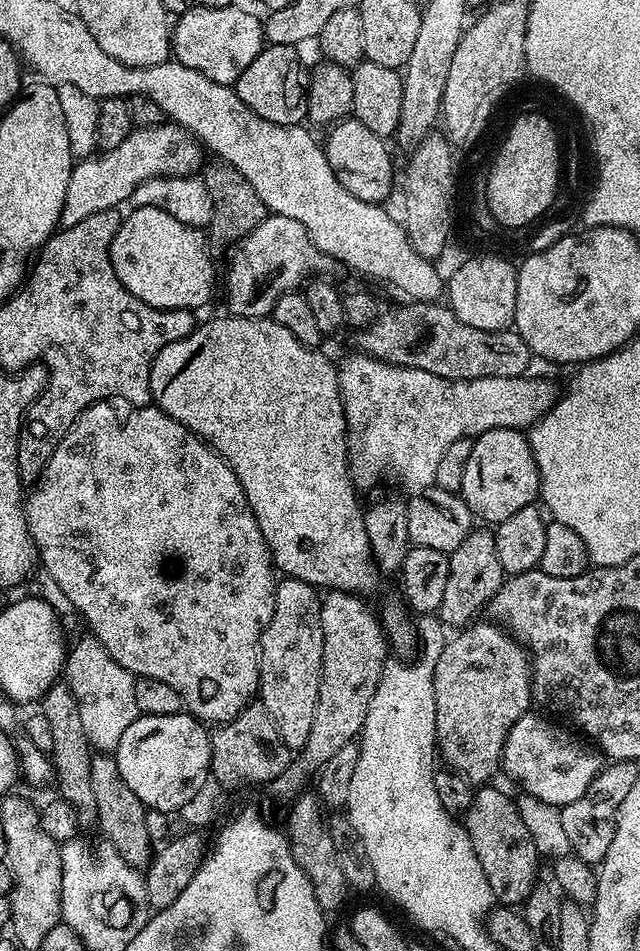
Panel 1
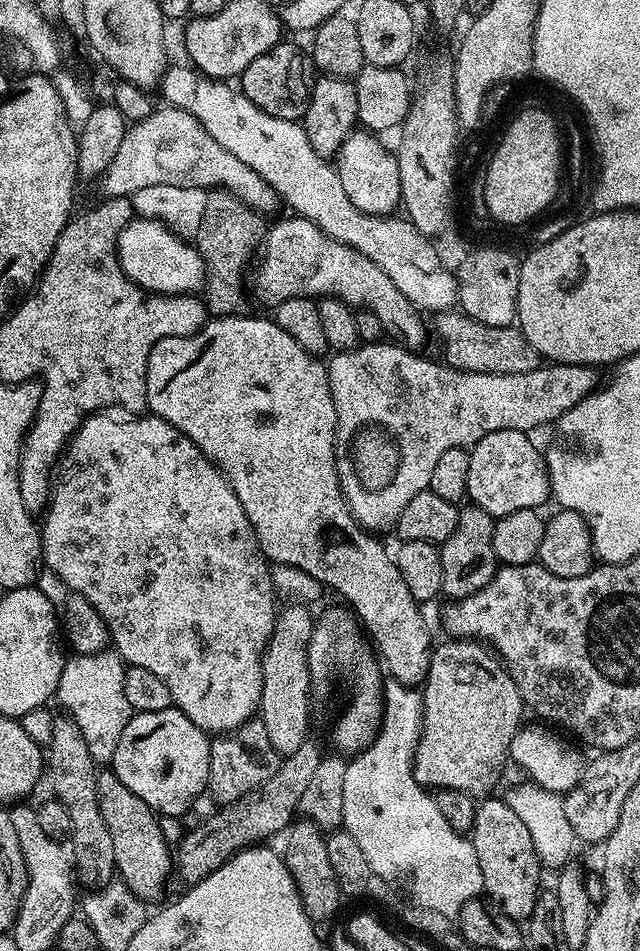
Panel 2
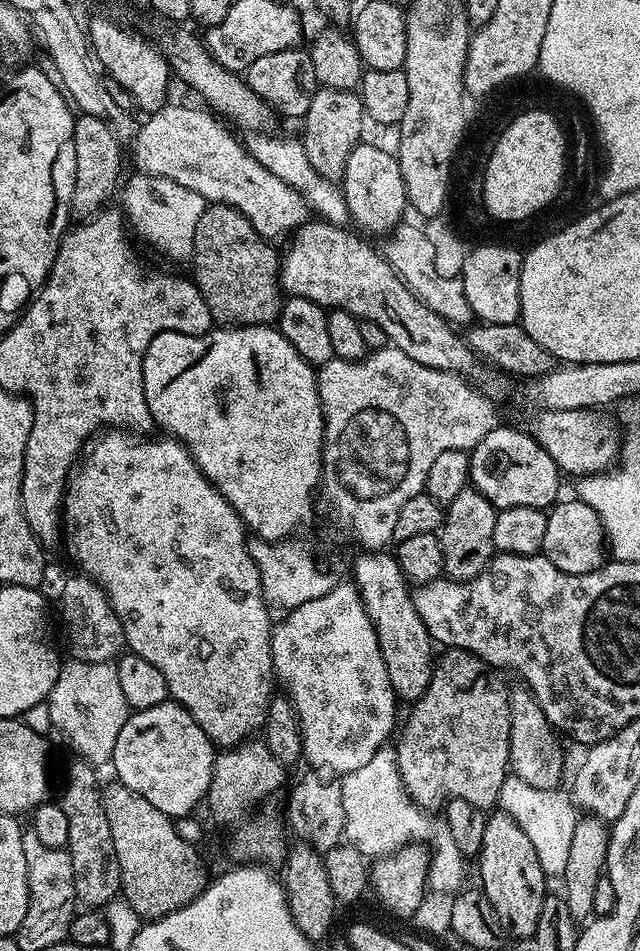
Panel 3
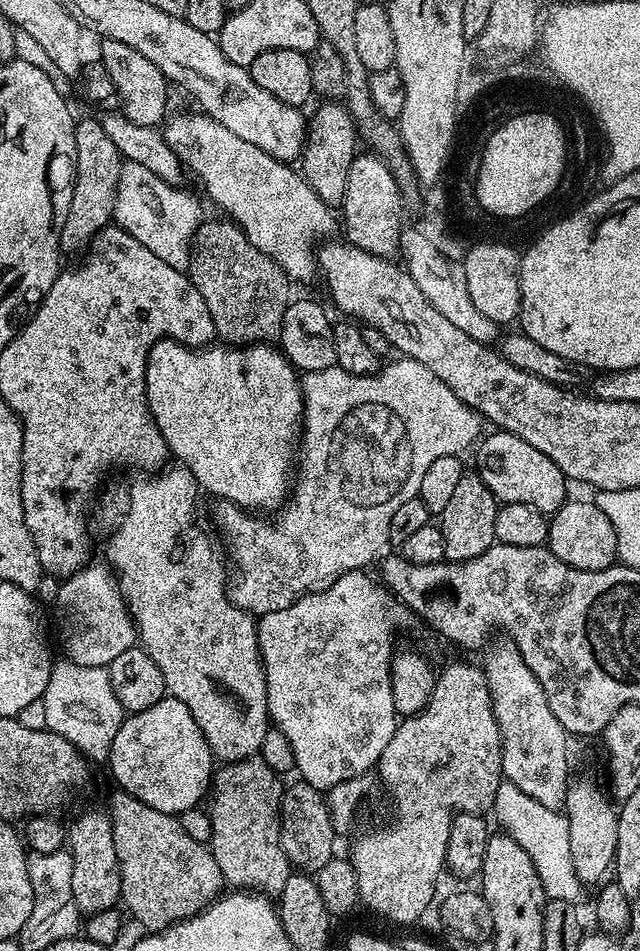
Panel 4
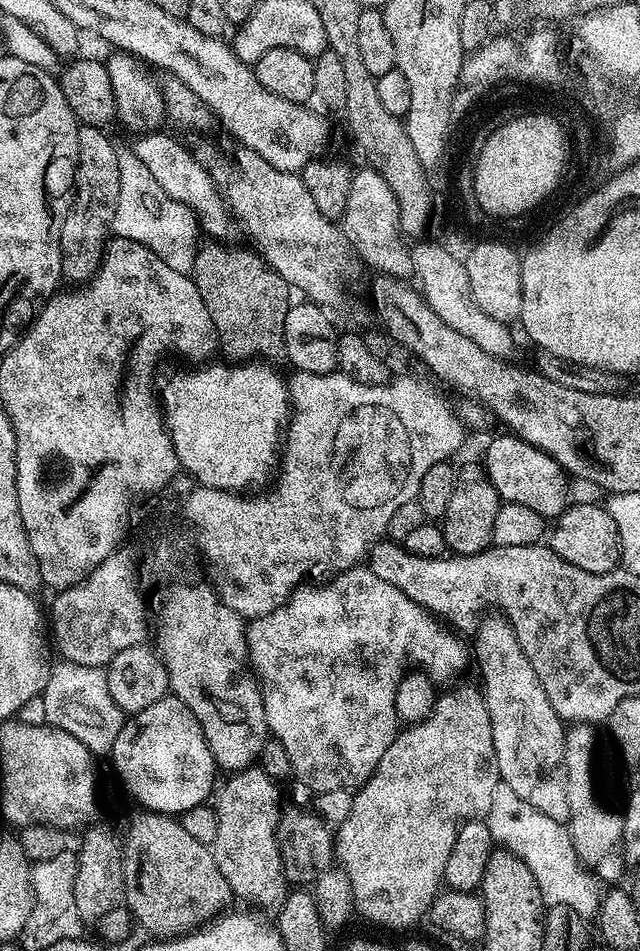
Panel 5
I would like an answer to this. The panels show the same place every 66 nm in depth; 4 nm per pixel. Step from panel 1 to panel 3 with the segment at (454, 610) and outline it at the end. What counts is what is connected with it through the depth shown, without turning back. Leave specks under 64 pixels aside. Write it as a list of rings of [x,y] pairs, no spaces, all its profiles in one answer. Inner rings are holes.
[[[471,486],[466,487],[446,506],[444,522],[438,533],[440,545],[442,546],[442,558],[444,559],[444,576],[449,580],[473,580],[486,565],[492,561],[494,549],[494,522],[498,509],[481,494],[478,489]]]

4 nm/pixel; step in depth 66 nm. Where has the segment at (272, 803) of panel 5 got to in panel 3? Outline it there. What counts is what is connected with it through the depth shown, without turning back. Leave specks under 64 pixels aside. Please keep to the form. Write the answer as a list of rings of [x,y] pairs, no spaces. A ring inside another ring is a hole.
[[[249,738],[242,744],[235,745],[221,751],[212,762],[212,777],[206,797],[206,805],[212,811],[212,816],[220,824],[228,824],[228,852],[236,862],[255,862],[260,866],[283,865],[284,857],[288,854],[289,845],[284,844],[286,828],[282,823],[282,816],[272,808],[260,808],[263,800],[268,800],[284,784],[285,765],[270,754],[263,739]]]

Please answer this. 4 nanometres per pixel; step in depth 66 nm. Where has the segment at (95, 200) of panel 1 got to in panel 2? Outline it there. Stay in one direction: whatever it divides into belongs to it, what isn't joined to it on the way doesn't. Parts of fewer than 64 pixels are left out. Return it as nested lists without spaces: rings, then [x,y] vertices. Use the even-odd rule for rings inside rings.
[[[171,106],[157,107],[142,122],[131,125],[122,138],[122,146],[118,146],[118,154],[106,166],[98,184],[104,191],[105,197],[114,196],[135,197],[147,188],[161,188],[162,186],[178,186],[179,188],[227,188],[242,202],[251,208],[257,208],[261,214],[269,214],[278,205],[276,191],[250,166],[238,162],[234,154],[222,150],[210,134],[190,114],[181,108]]]

